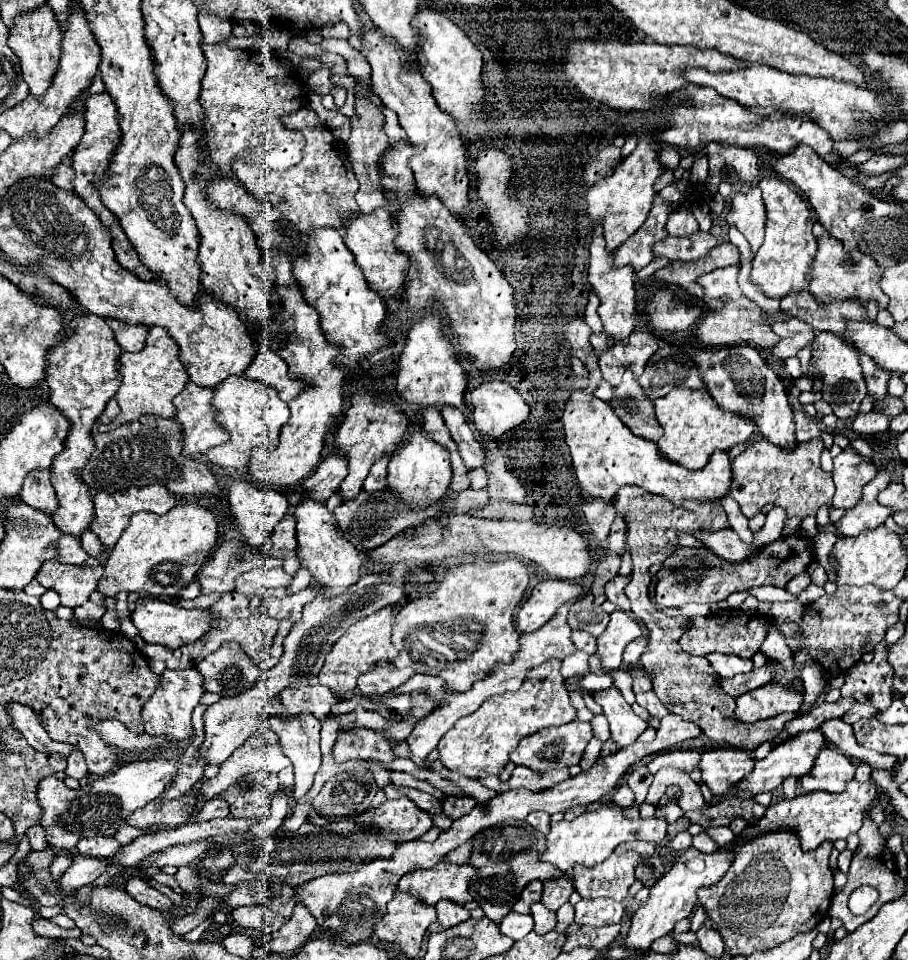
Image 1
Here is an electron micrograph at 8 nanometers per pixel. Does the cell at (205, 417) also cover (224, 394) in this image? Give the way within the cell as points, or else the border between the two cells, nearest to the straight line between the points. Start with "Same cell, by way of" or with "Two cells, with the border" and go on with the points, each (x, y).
Two cells, with the border (204, 454), (209, 448), (223, 445), (229, 440), (228, 432), (215, 420), (217, 411), (211, 404), (214, 389)

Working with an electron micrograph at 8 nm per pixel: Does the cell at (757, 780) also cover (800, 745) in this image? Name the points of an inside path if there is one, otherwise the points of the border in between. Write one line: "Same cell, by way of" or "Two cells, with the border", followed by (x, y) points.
Same cell, by way of (765, 774)

